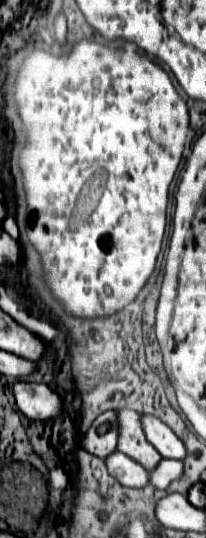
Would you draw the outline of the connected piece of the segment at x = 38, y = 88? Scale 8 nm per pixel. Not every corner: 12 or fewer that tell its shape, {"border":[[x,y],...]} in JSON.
{"border":[[132,47],[18,73],[30,241],[78,317],[154,271],[190,133]]}

